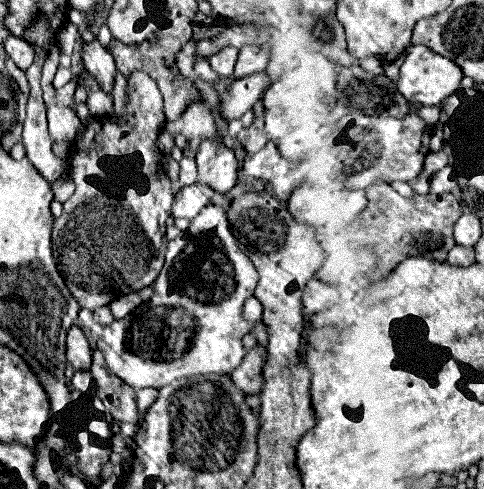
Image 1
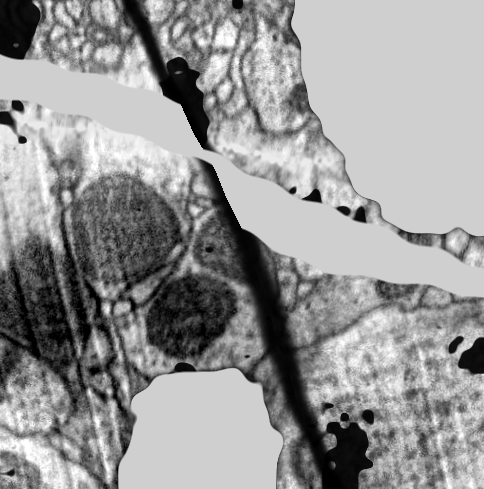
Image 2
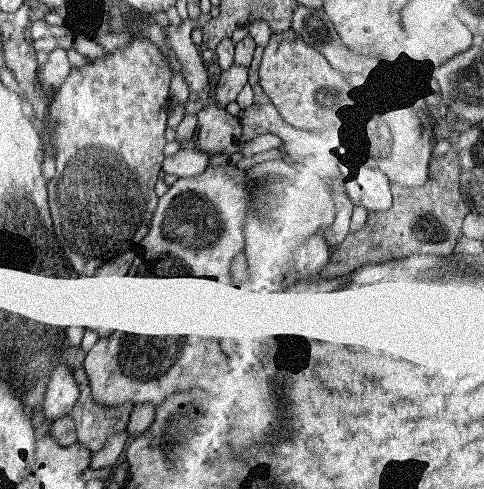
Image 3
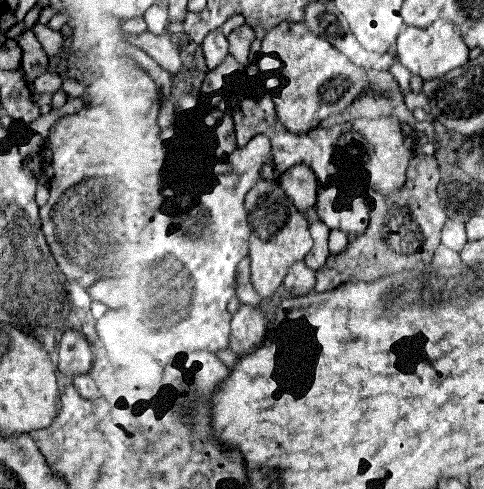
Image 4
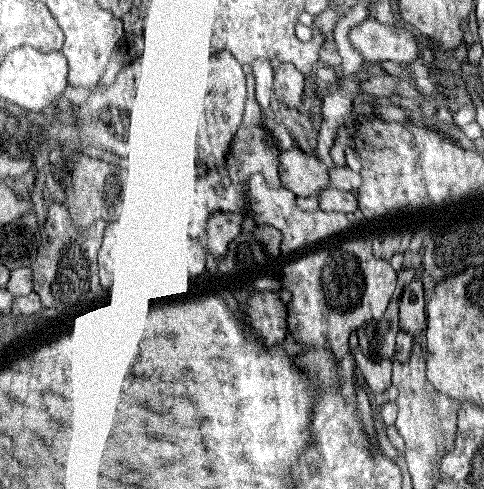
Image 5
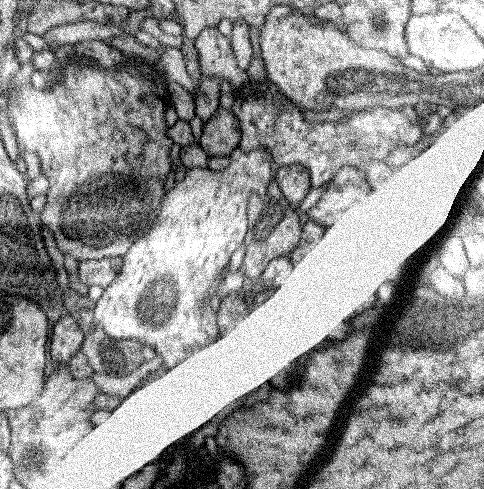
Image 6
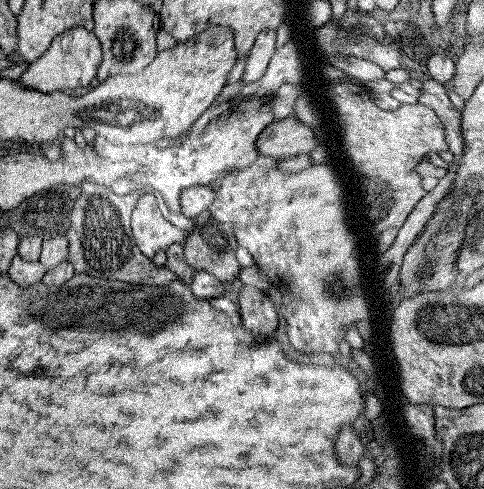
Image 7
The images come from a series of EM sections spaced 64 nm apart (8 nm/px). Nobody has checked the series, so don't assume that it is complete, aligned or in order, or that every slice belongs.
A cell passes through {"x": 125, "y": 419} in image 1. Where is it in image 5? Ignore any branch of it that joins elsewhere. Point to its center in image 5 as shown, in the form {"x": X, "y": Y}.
{"x": 382, "y": 340}

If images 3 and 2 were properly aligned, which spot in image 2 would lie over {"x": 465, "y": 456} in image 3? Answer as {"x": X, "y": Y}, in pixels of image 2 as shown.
{"x": 453, "y": 454}

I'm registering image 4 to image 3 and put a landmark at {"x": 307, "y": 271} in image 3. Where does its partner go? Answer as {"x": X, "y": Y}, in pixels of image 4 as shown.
{"x": 298, "y": 289}

